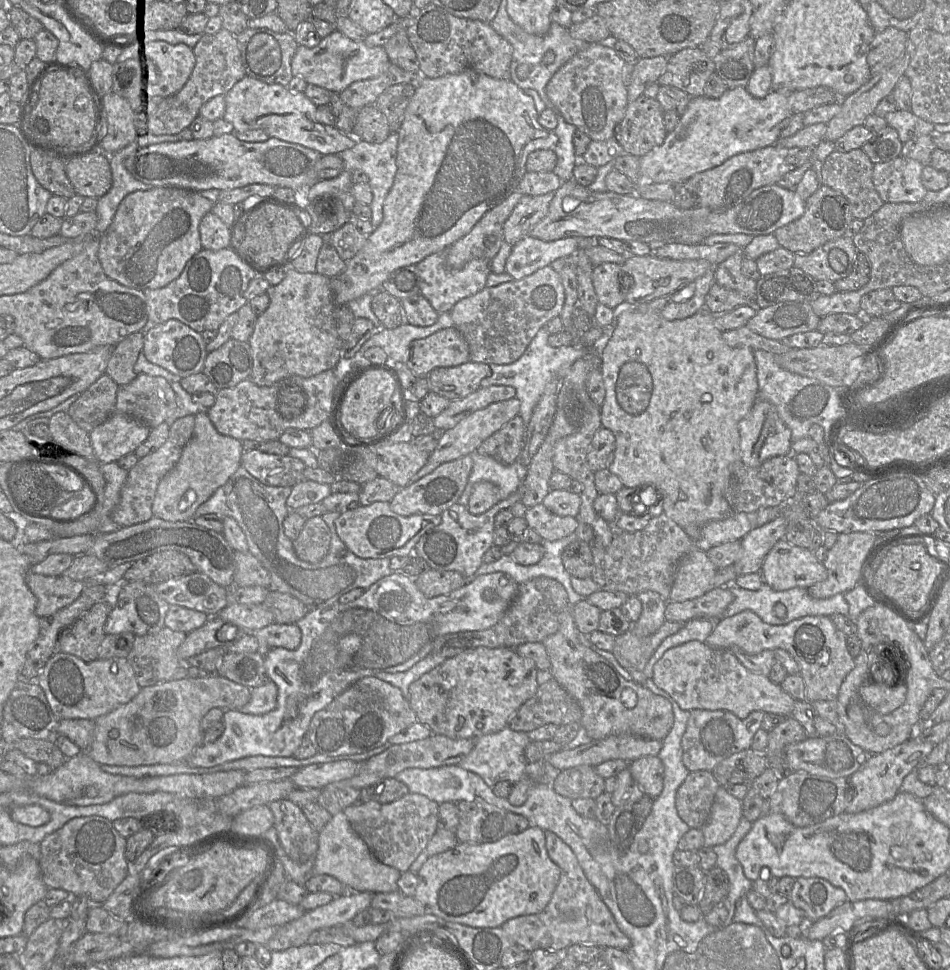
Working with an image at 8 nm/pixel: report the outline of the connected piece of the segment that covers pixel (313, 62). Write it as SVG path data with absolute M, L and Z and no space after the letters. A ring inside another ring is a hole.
M335 30L322 38L315 47L308 48L298 45L292 58L291 70L293 76L302 78L308 84L340 93L356 81L378 77L390 64L384 47L369 46L365 41L352 40Z

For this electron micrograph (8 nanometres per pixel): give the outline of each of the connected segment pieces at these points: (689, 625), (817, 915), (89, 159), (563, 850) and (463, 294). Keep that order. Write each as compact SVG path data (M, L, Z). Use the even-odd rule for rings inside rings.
M692 619L685 623L678 632L666 637L648 660L644 669L645 676L652 679L654 664L668 649L692 640L706 642L714 629L715 622L710 619Z
M819 877L796 878L788 899L796 908L804 911L809 922L817 922L837 906L849 901L842 888Z
M101 151L65 163L65 173L75 193L83 197L98 199L111 188L109 155Z
M545 831L546 849L550 859L560 868L560 879L545 909L504 922L500 928L528 952L546 949L564 953L574 944L589 944L627 950L631 940L618 927L611 911L603 902L580 866L576 855L554 833Z
M446 251L433 253L416 264L420 278L421 295L440 314L450 312L461 299L472 296L486 287L488 274L491 273L490 261L485 258L472 259L461 269L452 269L446 263Z

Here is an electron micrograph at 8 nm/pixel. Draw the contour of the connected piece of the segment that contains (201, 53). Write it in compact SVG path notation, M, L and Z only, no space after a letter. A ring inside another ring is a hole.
M223 28L214 34L202 34L192 49L196 62L189 80L177 93L161 98L158 113L150 117L150 132L177 134L189 128L207 101L218 95L225 96L246 75L236 36Z

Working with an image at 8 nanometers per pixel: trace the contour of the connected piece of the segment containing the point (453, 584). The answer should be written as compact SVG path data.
M428 568L416 579L417 588L428 598L449 594L464 585L469 578L456 571Z

